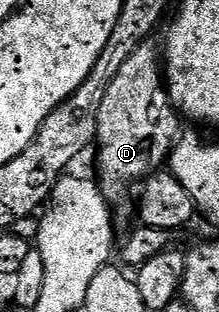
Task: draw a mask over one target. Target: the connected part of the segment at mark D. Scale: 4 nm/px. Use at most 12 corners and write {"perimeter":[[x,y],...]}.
{"perimeter":[[140,44],[99,105],[102,194],[160,169],[183,135],[163,52]]}

